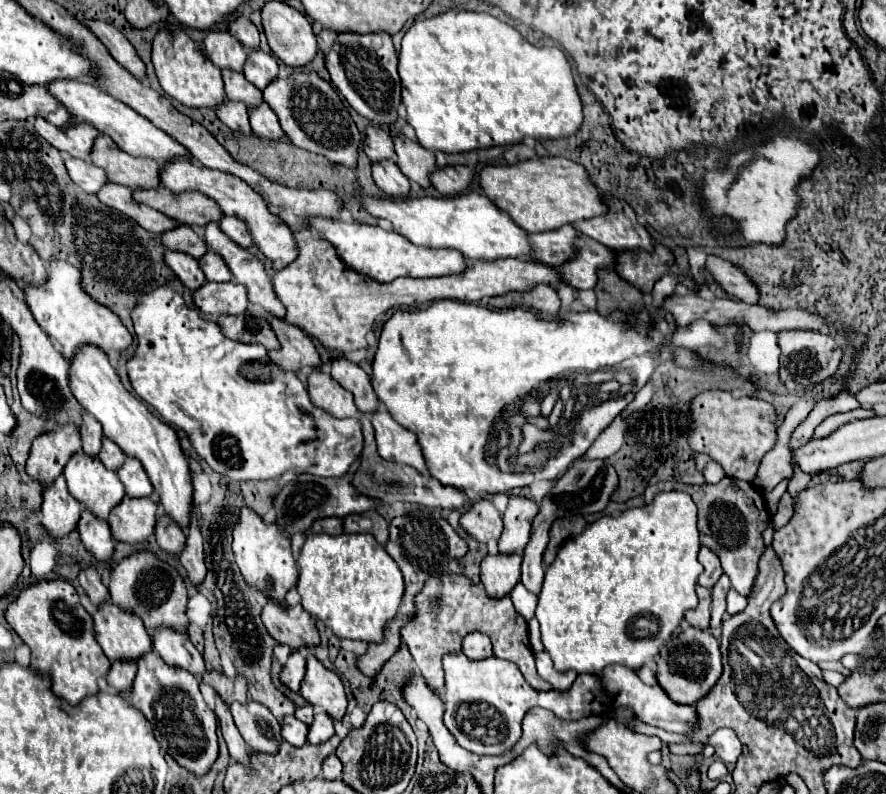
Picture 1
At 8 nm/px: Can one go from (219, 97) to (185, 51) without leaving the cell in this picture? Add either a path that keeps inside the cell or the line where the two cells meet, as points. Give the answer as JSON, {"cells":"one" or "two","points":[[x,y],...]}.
{"cells":"one","points":[[201,73]]}

